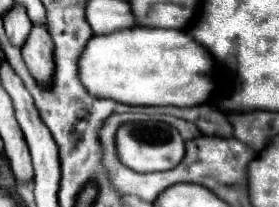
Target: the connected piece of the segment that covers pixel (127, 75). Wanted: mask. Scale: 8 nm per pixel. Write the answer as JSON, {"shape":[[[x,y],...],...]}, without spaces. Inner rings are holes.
{"shape":[[[126,28],[92,36],[80,58],[78,78],[94,98],[110,98],[130,106],[200,106],[216,90],[216,62],[182,30]]]}

